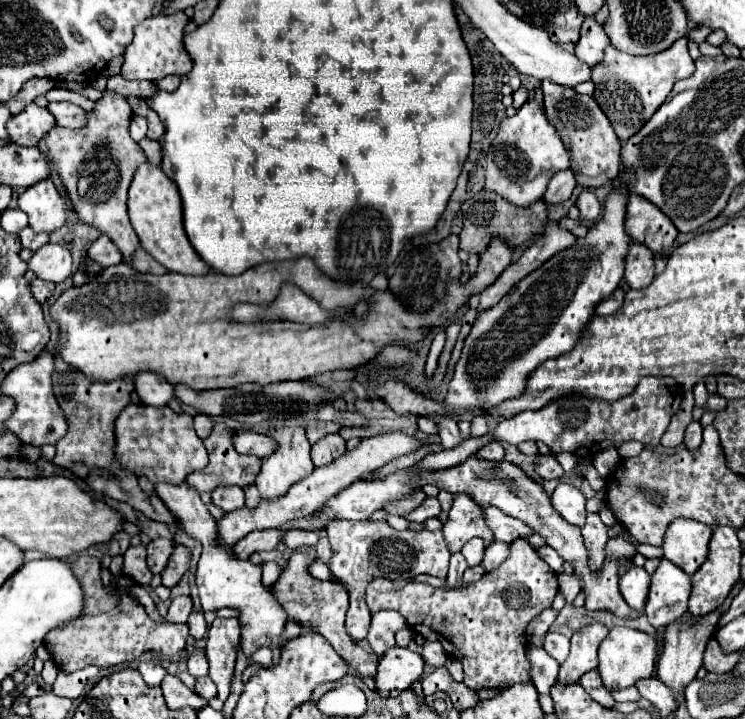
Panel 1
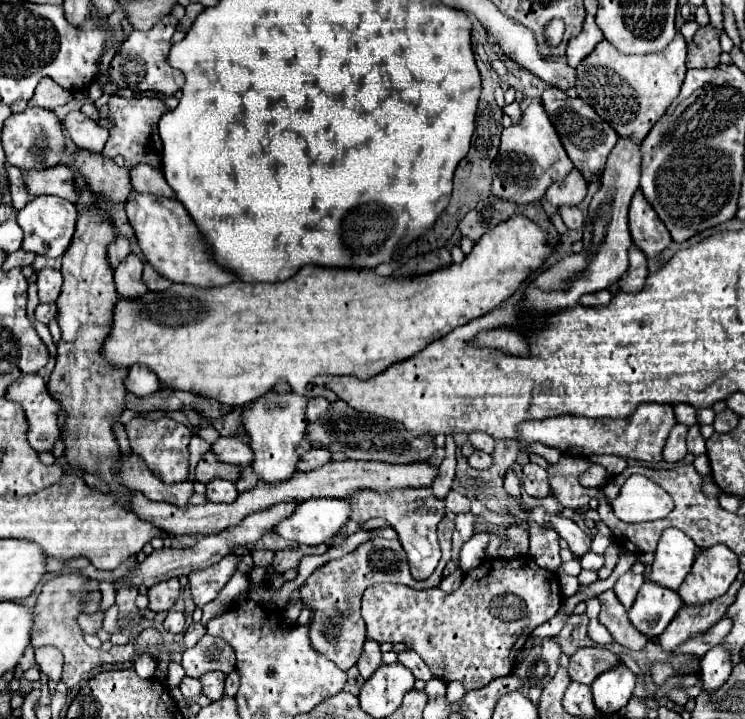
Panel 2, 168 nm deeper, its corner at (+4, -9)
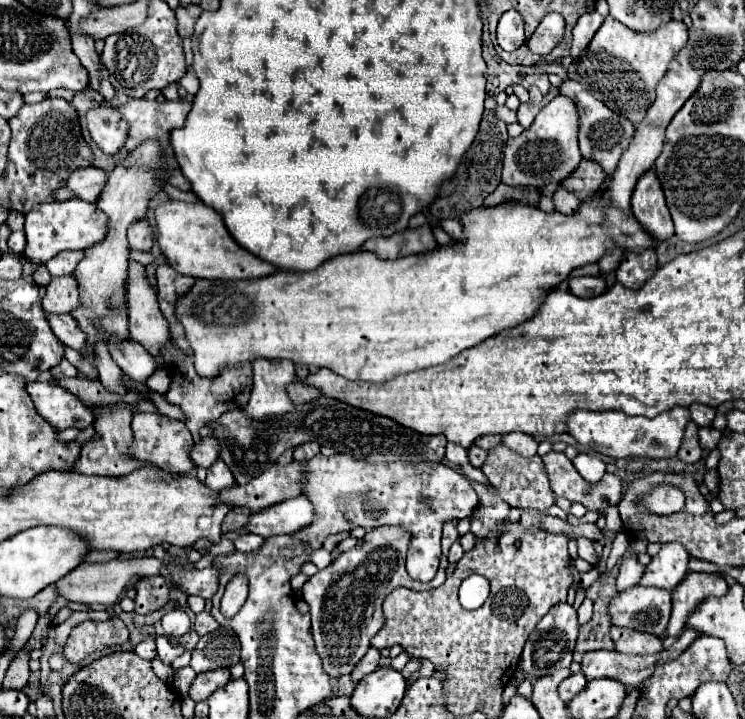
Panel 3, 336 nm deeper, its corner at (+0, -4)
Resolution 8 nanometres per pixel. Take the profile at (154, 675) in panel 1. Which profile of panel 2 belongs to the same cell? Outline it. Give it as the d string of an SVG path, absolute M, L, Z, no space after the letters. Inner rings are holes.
M150 653L138 655L138 657L134 659L134 669L136 669L136 673L138 673L142 679L152 679L152 677L154 677L154 671L156 671L156 661L152 659Z

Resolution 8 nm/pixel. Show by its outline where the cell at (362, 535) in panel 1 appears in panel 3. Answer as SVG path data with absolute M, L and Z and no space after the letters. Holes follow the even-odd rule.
M448 520L444 524L444 536L442 536L442 562L438 568L438 574L434 576L434 580L430 580L428 584L416 582L408 576L406 572L406 550L408 550L408 542L410 542L410 534L398 526L380 526L370 530L352 550L340 554L330 566L326 566L324 570L316 572L314 576L308 578L308 582L302 588L302 596L306 600L306 604L310 606L310 614L312 614L312 636L316 642L316 650L322 658L324 670L326 674L330 674L332 678L338 678L342 674L350 674L354 670L354 666L360 662L360 658L368 652L370 648L370 638L382 628L384 624L384 616L382 616L382 600L388 592L392 592L396 586L406 586L412 590L432 590L436 586L440 586L446 580L446 566L448 566L448 548L454 544L454 540L458 538L458 530L456 530L456 520Z

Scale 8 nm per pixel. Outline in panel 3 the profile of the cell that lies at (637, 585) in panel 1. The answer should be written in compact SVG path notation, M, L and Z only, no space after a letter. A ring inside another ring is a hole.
M636 556L626 558L626 560L622 562L620 574L618 574L618 578L616 578L618 592L626 592L626 590L630 590L632 586L636 586L642 576L644 576L644 566L636 560Z

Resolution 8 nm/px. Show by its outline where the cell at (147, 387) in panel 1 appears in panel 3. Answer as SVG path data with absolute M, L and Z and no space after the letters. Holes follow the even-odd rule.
M128 340L124 346L108 346L110 356L120 366L120 370L132 380L144 384L158 368L154 356L146 352L138 342Z

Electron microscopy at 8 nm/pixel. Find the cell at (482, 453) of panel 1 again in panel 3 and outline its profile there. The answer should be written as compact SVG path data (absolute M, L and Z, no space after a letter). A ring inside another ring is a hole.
M472 446L470 450L468 450L468 460L470 460L470 464L472 466L476 466L476 468L480 468L482 464L484 464L484 460L486 460L486 450L482 450L482 448L478 448L478 446Z

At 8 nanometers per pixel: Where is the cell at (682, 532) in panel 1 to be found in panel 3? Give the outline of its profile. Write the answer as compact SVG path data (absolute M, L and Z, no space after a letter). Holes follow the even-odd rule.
M666 542L662 544L660 552L652 558L652 562L646 566L640 584L674 590L686 578L688 562L690 554L680 542Z

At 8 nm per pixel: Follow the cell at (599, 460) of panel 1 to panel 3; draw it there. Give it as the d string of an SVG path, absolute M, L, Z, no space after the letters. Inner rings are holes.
M578 454L574 460L572 460L574 468L578 470L578 474L588 482L588 484L596 484L604 472L606 472L606 464L602 458L598 456L592 456L592 454Z

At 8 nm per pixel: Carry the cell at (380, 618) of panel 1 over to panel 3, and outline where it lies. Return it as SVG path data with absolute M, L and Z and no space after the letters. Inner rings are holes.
M370 648L368 654L352 670L352 680L360 682L366 674L370 674L370 672L374 672L378 668L378 662L380 662L380 650L378 648Z

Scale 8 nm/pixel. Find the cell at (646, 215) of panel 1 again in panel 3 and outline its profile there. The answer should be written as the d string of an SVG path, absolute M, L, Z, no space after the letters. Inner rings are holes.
M648 170L636 184L632 194L632 214L654 240L662 242L674 236L674 224L660 190L660 182L656 182L656 174L652 174L652 170Z

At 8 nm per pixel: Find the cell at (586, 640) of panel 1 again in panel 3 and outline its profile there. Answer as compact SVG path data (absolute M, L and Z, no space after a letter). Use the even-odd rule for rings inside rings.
M686 628L682 632L682 636L678 636L676 642L670 648L664 648L662 652L648 654L648 656L634 656L634 654L624 654L624 652L618 652L618 650L592 650L592 652L586 652L584 658L582 658L582 672L584 672L586 680L594 680L594 678L614 678L614 680L620 680L626 686L636 686L642 680L650 678L652 672L654 672L654 668L658 664L664 664L664 662L670 662L670 660L678 658L698 636L700 636L698 630Z

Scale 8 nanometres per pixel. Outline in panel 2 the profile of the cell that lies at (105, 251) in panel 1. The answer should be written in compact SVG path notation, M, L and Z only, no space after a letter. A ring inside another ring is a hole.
M118 237L118 239L112 241L110 247L108 247L108 259L110 259L110 265L112 265L112 267L118 267L118 263L124 261L128 253L132 253L130 241L128 241L126 237Z

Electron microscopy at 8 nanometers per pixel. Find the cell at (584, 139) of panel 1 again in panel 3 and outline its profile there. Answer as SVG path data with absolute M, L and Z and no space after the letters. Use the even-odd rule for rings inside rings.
M566 80L560 86L560 94L570 98L576 104L578 110L578 118L580 118L580 126L578 126L578 144L580 144L580 152L586 160L594 160L598 162L606 174L612 174L616 168L616 162L620 158L620 154L624 152L624 146L628 146L632 134L634 134L634 124L628 122L624 116L608 110L600 100L596 100L588 90L582 88L582 84L574 82L574 80Z

